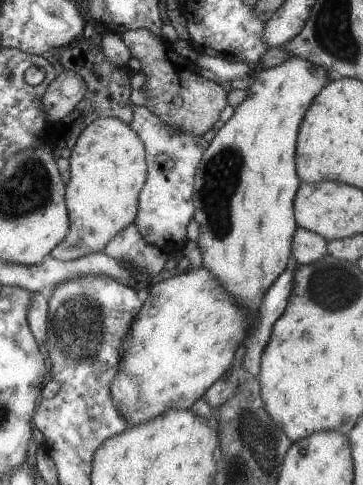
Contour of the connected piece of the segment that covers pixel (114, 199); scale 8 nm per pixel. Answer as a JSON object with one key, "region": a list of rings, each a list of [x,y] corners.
{"region":[[[98,117],[78,135],[69,156],[69,173],[65,186],[69,229],[48,254],[59,261],[100,252],[116,231],[134,220],[137,196],[147,175],[143,142],[120,119]]]}

